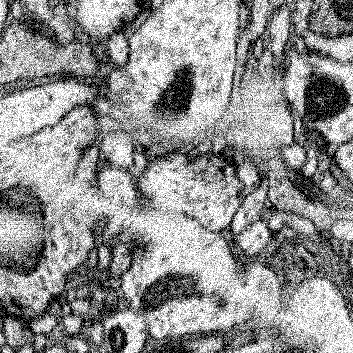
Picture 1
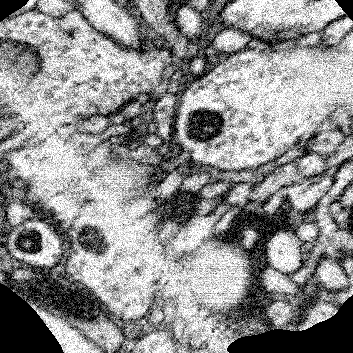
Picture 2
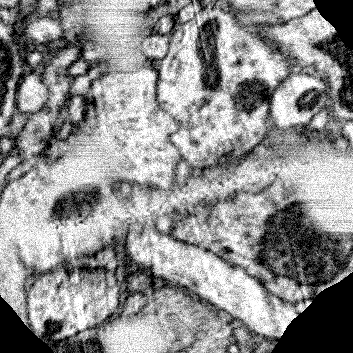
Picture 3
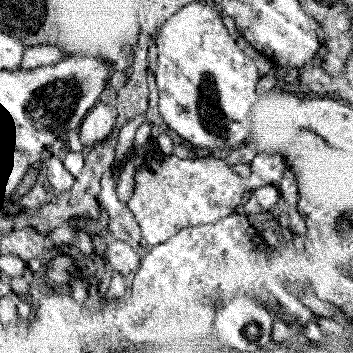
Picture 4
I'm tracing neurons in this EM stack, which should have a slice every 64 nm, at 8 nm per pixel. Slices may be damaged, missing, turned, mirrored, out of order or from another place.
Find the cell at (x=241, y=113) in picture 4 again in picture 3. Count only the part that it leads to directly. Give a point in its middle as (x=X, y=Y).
(x=59, y=214)

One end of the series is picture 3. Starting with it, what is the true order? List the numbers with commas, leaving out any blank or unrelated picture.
3, 4, 1, 2

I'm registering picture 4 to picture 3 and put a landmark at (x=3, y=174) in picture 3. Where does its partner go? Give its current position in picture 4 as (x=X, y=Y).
(x=147, y=47)

